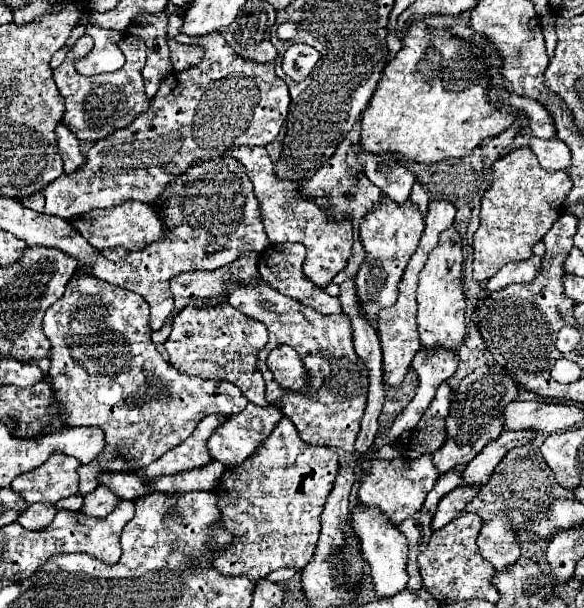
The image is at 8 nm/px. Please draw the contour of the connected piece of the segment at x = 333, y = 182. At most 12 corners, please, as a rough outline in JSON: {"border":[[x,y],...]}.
{"border":[[351,140],[301,184],[329,218],[353,222],[349,276],[365,260],[359,222],[383,196],[363,172],[347,166]]}

